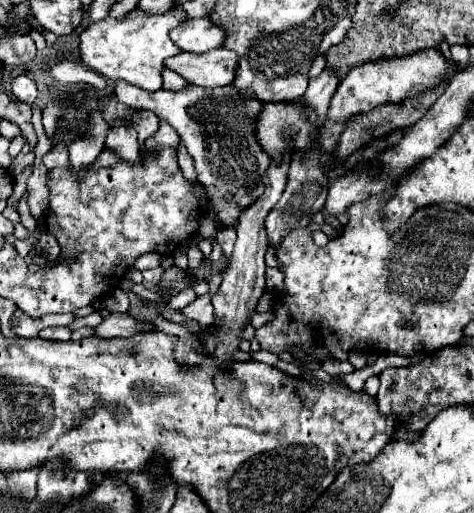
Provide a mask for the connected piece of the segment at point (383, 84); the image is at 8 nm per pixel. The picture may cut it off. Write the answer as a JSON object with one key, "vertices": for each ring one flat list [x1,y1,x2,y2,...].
{"vertices":[[433,48,417,52,413,56,389,60,389,62,373,62,373,64,355,66,345,76,345,80,341,80,341,84,337,86,337,92,331,100,329,114,327,114,327,120,321,130,321,152,327,154,327,152,335,150,339,134,345,124,345,118,349,118,357,112,369,112,373,106,379,106,385,102,401,102,407,96,421,94,427,88,437,86,443,78,449,80,453,74,455,72,451,72,451,64,447,60,443,60,439,50,433,50]]}

